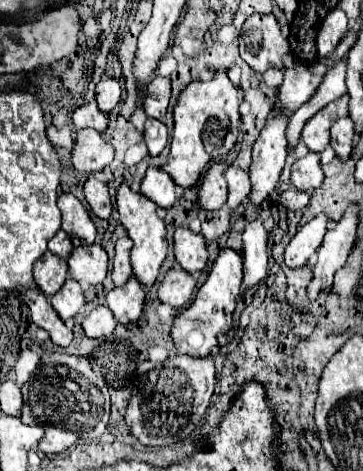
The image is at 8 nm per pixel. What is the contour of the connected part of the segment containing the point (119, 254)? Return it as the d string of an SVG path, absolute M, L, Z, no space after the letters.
M122 237L116 241L116 255L112 261L112 281L116 287L122 287L132 277L130 249L132 249L130 237Z

